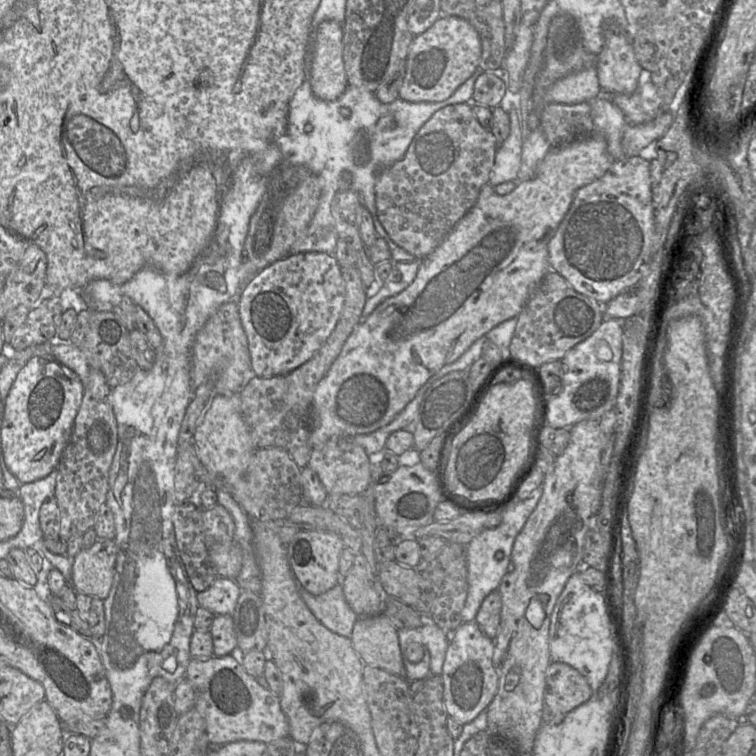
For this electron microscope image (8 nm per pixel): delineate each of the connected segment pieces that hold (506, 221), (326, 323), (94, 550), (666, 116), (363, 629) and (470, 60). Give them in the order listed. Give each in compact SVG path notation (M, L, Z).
M594 133L569 145L551 147L535 175L530 180L519 181L516 188L506 195L498 195L488 183L484 185L474 206L440 245L422 260L413 282L399 294L380 303L346 340L314 391L311 449L323 446L332 437L353 438L388 425L431 376L456 361L492 328L517 317L542 278L552 270L548 244L567 213L575 192L602 177L614 161L606 140Z
M334 254L288 255L258 272L238 297L255 376L284 376L310 360L336 327L344 301L344 280Z
M97 539L90 548L82 548L72 558L72 573L70 584L76 592L105 599L112 586L115 574L116 545L111 539Z
M661 111L649 122L627 124L621 140L625 156L637 156L642 148L660 139L669 130L673 121L674 115L670 111Z
M384 614L359 618L350 639L364 665L405 678L398 629Z
M441 14L428 30L415 36L411 42L399 98L417 103L446 100L475 73L481 53L479 34L467 20Z

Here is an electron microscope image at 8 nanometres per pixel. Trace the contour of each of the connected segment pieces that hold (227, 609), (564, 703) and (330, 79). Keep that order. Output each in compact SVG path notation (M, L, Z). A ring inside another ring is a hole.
M217 577L207 590L197 594L197 601L215 615L232 615L241 591L235 580Z
M552 661L546 671L544 703L554 714L567 714L592 696L587 679L572 666Z
M333 20L319 24L315 32L311 31L310 45L312 46L312 64L310 85L313 94L325 101L338 99L345 91L348 82L343 62L343 28Z

